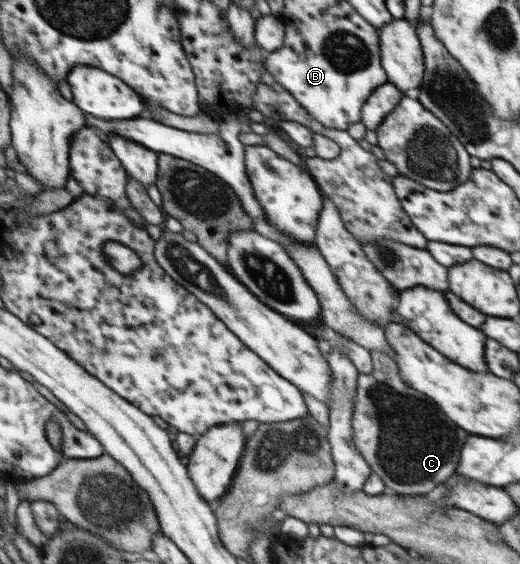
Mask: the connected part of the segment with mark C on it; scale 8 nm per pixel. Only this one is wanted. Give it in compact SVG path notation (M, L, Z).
M370 352L374 370L371 373L360 373L357 378L356 399L352 417L352 440L354 446L376 473L386 488L397 495L415 498L426 495L439 484L445 484L459 463L460 451L469 433L465 433L449 419L443 410L424 393L407 385L398 372L396 361L387 354Z

